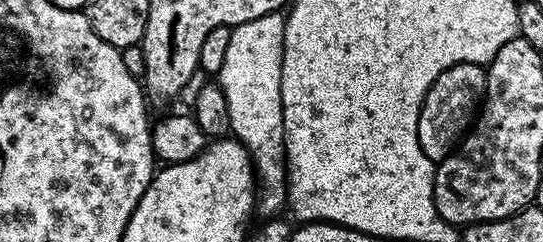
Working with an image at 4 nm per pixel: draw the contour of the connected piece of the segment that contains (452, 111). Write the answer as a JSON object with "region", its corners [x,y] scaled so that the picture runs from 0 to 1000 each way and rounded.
{"region":[[[853,256],[836,264],[836,281],[821,281],[821,298],[814,298],[814,314],[792,347],[792,380],[785,380],[770,479],[770,579],[777,595],[777,628],[785,628],[797,678],[816,669],[864,550],[888,434],[897,326],[893,277],[886,260]]]}

